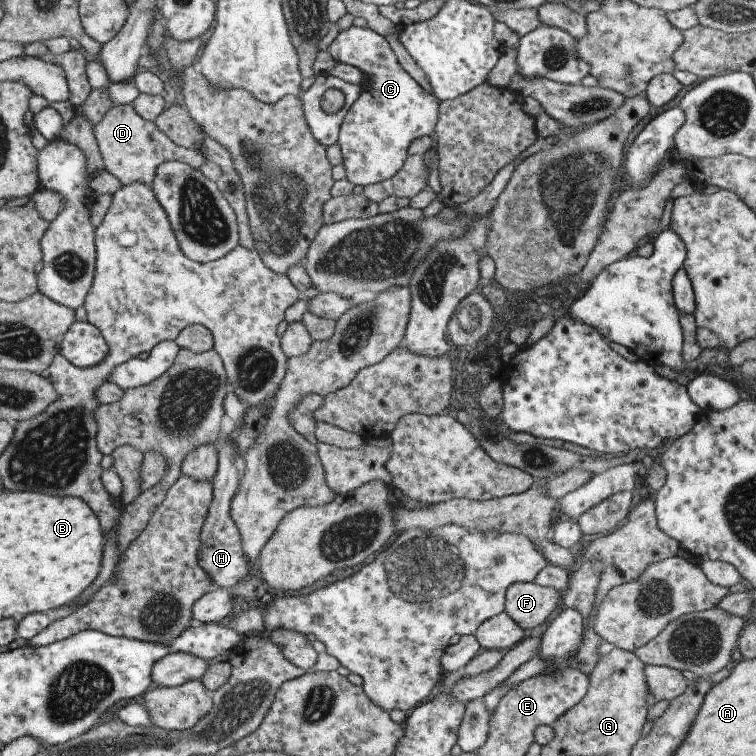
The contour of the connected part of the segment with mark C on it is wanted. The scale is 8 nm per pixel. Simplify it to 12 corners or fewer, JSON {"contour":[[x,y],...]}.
{"contour":[[351,25],[326,51],[361,72],[345,113],[344,178],[391,178],[434,131],[438,104],[376,32]]}

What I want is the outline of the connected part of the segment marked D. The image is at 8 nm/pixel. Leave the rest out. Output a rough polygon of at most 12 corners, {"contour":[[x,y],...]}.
{"contour":[[130,103],[92,126],[104,169],[149,186],[157,165],[199,170],[199,149],[177,146]]}

